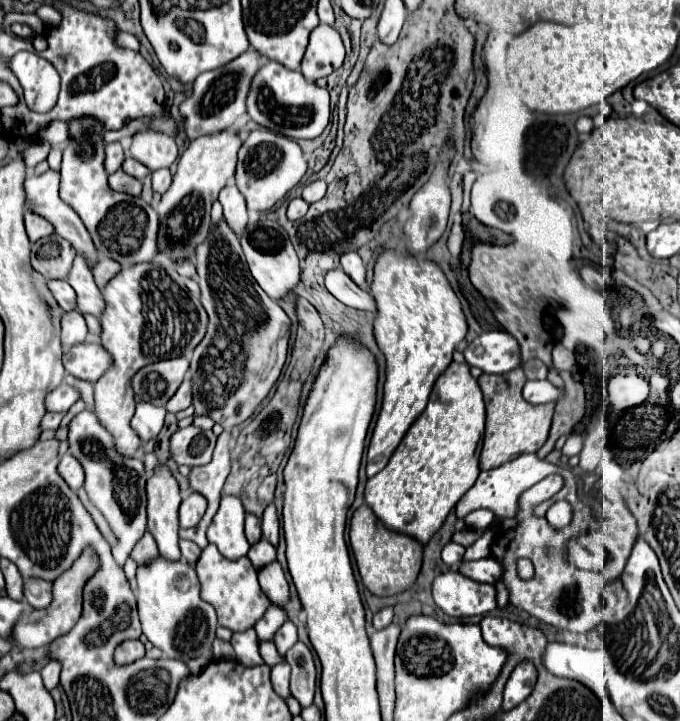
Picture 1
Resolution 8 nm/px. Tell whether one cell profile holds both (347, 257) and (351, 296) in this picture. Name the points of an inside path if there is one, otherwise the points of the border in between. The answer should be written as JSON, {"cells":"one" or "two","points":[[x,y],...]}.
{"cells":"two","points":[[339,267],[342,267],[345,275],[348,275],[349,279],[353,280],[353,283],[366,288]]}

